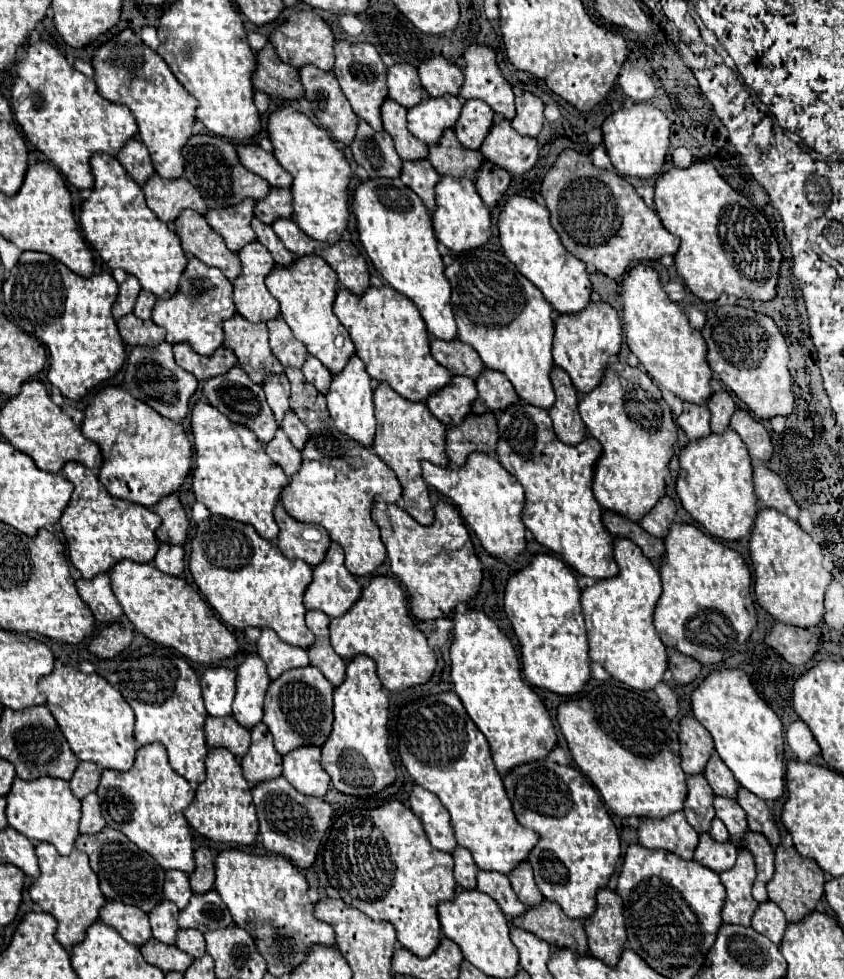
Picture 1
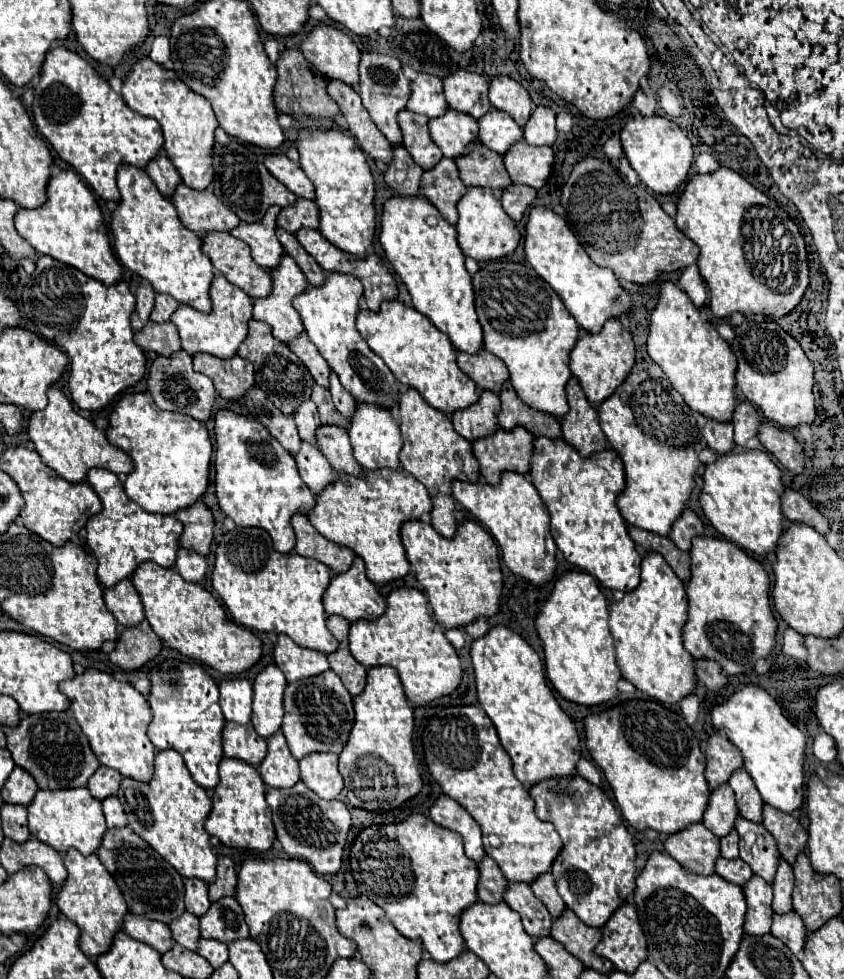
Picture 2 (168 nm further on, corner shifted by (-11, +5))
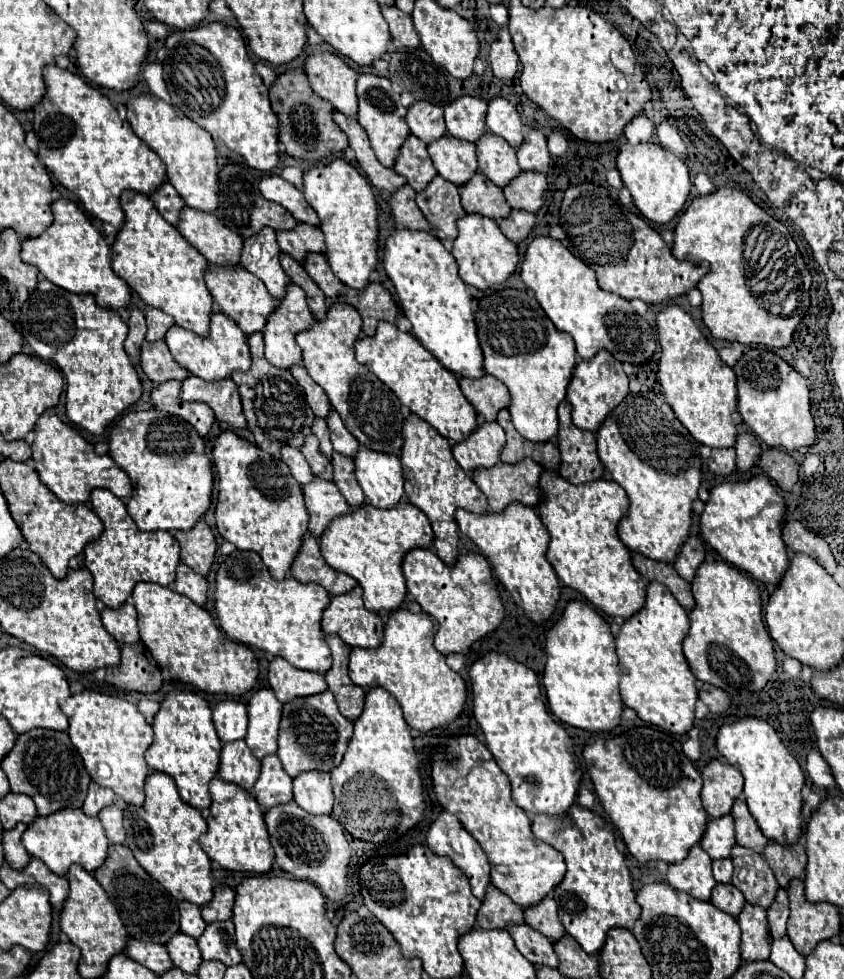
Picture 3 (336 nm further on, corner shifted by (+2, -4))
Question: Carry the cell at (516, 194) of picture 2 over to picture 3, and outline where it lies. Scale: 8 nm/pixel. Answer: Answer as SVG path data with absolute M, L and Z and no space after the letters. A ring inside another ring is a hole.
M512 209L512 215L508 215L508 219L498 221L500 231L514 243L520 243L530 233L532 225L534 225L534 213L516 209Z

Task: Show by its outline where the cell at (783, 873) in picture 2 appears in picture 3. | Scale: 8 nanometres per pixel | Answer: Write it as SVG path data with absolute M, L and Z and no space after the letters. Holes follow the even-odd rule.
M782 887L778 889L772 907L768 907L766 911L768 911L768 925L770 925L772 937L782 937L782 935L786 935L786 919L788 919L788 915L790 915L786 889L782 889Z

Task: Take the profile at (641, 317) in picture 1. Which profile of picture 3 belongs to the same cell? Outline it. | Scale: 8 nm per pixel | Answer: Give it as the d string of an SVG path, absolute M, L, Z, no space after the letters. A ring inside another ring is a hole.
M666 305L656 317L656 327L660 345L656 377L674 415L702 445L732 447L736 441L736 423L730 417L736 409L736 375L732 367L722 363L692 317L678 305Z

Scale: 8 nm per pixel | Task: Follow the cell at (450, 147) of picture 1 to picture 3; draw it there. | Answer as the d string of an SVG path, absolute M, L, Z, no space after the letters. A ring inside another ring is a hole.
M476 173L468 183L458 185L460 197L462 197L462 207L466 211L482 213L492 219L508 217L510 207L502 195L502 189L496 187L486 175Z

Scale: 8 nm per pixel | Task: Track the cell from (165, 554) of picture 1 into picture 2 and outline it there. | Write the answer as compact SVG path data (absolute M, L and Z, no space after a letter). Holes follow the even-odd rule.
M179 548L175 570L177 570L185 580L203 584L203 580L207 578L207 560L205 560L205 556L201 556L201 554L193 554L193 550Z

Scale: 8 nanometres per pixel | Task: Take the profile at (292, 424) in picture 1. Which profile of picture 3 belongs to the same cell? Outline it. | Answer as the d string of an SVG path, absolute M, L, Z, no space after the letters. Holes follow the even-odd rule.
M334 453L332 455L332 469L334 469L334 483L338 487L338 491L344 495L344 499L348 501L350 507L358 507L360 503L364 503L364 493L360 491L352 471L354 471L354 463L352 459L348 459L346 455Z

